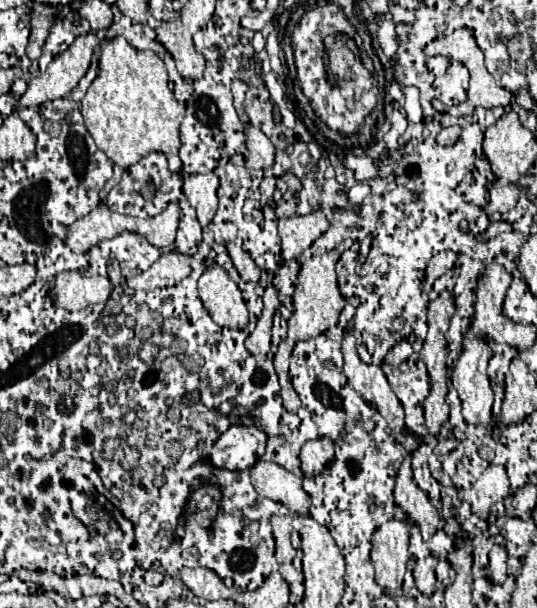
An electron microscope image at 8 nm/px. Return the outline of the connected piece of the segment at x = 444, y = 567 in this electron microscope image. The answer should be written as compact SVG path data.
M433 553L432 555L439 559L435 570L437 582L439 584L445 584L450 579L452 566L446 561L445 557L440 557L440 555L434 555Z

